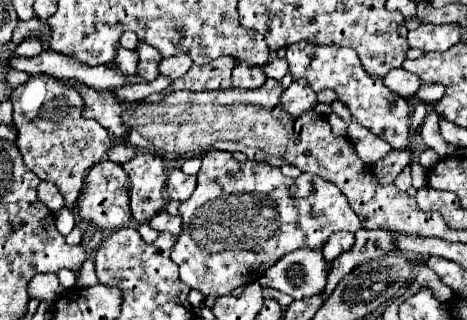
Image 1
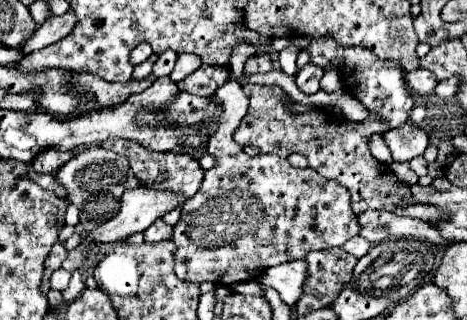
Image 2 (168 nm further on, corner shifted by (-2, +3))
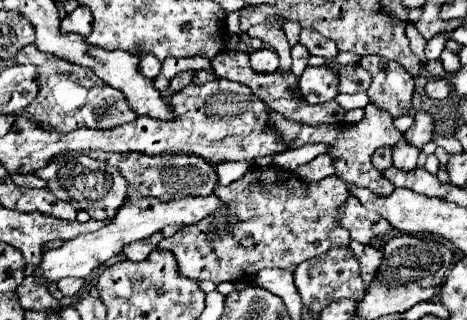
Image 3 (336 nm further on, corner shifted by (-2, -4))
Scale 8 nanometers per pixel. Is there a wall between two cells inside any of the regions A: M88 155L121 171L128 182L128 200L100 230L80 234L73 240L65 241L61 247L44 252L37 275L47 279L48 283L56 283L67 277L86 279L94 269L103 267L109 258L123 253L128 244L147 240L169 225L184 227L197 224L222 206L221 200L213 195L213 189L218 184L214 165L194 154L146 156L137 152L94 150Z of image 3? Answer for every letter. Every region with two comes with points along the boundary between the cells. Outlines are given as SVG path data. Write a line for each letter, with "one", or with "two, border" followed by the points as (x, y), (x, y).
A: two, border (212, 193), (204, 196), (186, 195), (168, 200), (146, 195), (128, 200)

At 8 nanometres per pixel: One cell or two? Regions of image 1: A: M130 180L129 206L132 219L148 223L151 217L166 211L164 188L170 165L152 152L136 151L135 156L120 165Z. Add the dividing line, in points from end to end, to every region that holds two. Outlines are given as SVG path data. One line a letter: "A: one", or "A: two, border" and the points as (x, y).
A: one

